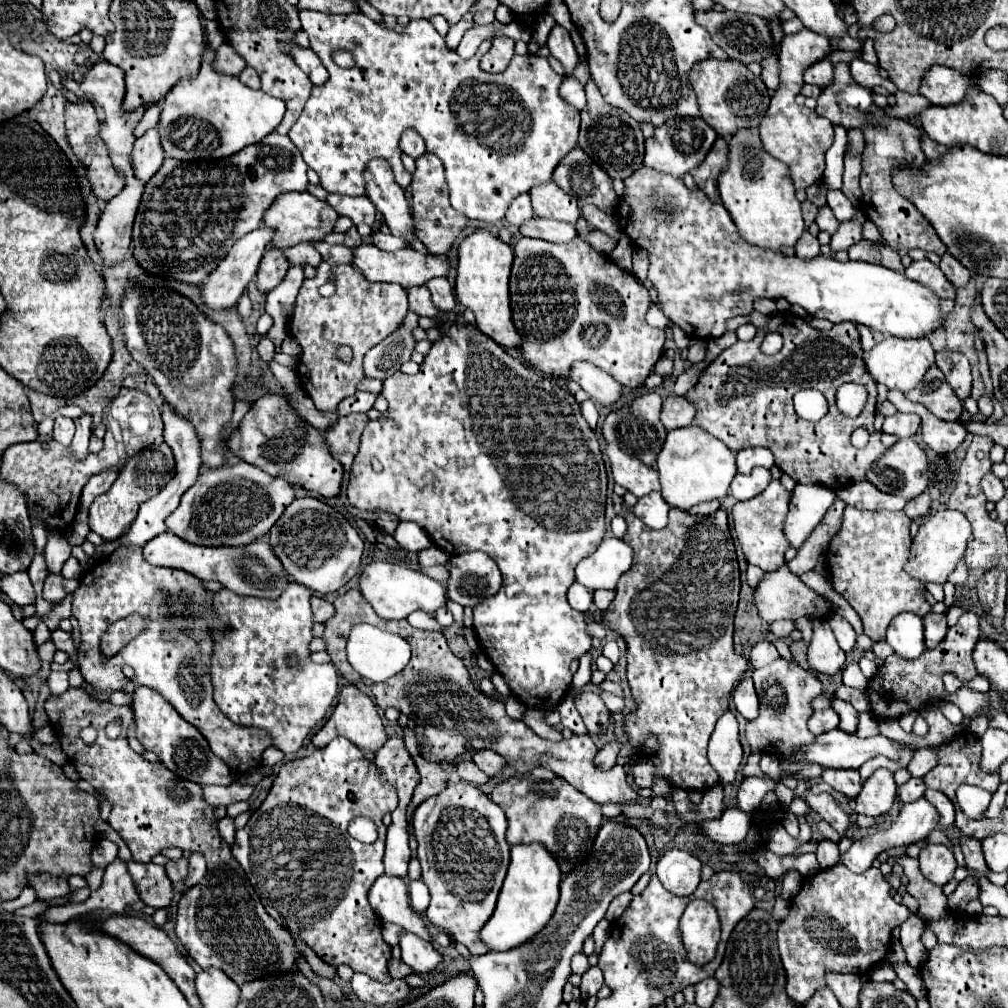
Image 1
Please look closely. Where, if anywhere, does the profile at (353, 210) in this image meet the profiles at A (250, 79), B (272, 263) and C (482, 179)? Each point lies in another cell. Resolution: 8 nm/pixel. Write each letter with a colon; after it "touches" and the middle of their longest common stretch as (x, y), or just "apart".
A: apart
B: apart
C: touches (346, 194)

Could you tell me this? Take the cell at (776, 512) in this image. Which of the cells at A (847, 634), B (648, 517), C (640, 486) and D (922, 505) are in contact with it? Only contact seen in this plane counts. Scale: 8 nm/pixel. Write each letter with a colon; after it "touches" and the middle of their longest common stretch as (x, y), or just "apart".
A: apart
B: apart
C: apart
D: apart

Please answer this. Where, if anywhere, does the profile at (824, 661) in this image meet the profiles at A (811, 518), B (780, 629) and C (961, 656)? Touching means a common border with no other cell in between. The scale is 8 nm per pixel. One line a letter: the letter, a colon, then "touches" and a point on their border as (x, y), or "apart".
A: apart
B: apart
C: apart

